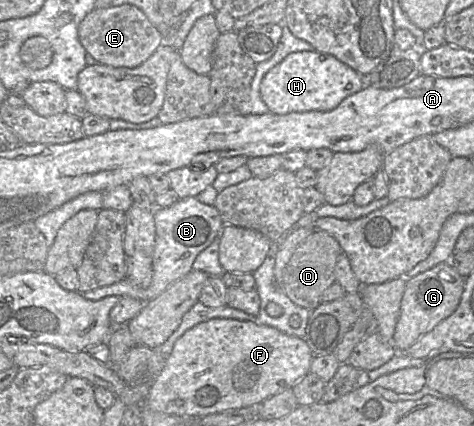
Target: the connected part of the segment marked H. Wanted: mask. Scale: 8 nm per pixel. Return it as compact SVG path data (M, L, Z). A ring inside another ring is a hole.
M317 51L294 52L270 69L260 84L260 95L269 113L331 111L345 98L363 89L366 79L330 54Z

